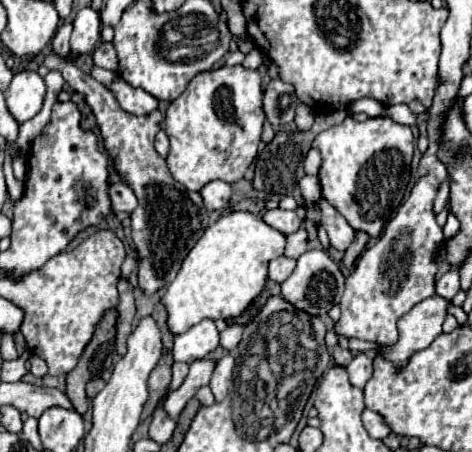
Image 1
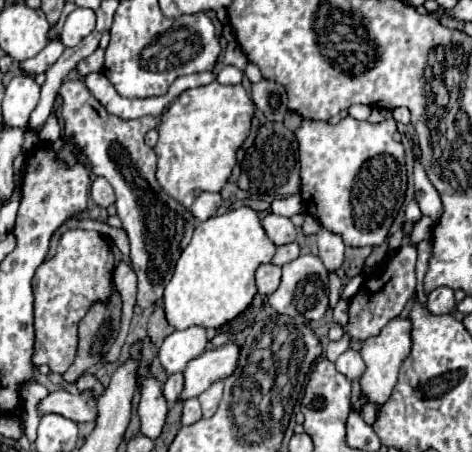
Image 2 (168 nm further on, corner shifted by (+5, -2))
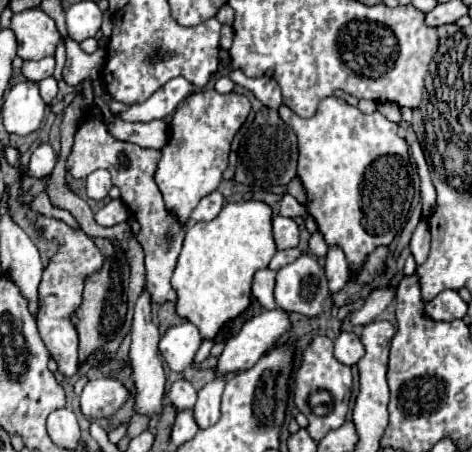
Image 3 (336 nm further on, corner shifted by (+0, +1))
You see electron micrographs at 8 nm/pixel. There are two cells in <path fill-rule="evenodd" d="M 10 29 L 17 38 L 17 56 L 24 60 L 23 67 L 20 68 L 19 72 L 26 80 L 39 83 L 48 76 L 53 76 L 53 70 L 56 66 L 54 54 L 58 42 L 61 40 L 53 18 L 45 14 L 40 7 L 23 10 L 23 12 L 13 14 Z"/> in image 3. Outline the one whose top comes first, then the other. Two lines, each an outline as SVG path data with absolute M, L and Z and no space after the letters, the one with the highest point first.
M40 7L14 13L10 29L17 38L17 56L37 61L55 54L61 36L53 18Z
M47 56L41 60L32 61L25 60L23 62L23 67L20 68L22 75L26 80L31 80L31 82L39 83L48 76L53 76L53 70L56 66L55 56Z

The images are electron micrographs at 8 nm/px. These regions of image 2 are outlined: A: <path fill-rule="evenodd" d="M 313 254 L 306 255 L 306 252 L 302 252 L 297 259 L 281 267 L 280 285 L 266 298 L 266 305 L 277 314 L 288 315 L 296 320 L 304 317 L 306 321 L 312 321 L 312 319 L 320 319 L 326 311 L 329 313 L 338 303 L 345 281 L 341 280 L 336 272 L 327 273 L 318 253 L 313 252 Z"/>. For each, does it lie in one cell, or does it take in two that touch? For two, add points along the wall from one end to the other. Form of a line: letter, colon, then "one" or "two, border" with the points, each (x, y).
A: two, border (329, 274), (328, 307), (330, 309)

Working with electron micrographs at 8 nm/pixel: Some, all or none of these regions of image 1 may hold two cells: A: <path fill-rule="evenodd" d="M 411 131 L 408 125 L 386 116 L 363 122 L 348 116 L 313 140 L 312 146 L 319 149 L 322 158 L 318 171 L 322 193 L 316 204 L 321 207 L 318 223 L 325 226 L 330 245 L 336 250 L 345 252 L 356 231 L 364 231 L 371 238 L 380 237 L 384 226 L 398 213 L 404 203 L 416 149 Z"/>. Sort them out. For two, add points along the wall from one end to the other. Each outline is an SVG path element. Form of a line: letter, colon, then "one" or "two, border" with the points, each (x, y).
A: two, border (322, 197), (334, 207), (355, 231)

